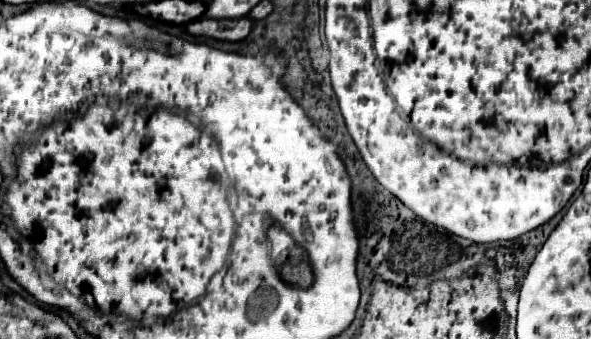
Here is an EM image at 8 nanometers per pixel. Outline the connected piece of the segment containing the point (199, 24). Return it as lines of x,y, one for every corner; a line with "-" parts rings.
248,16
244,18
234,18
234,20
206,20
196,18
194,22
186,24
186,32
192,36
204,36
204,38
214,38
214,40
244,40
252,28
252,20

